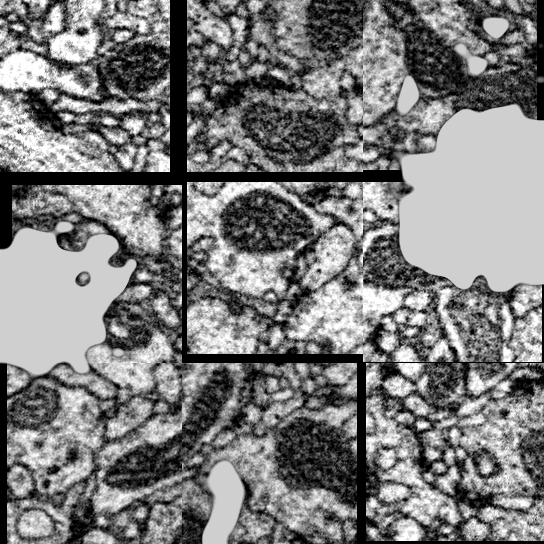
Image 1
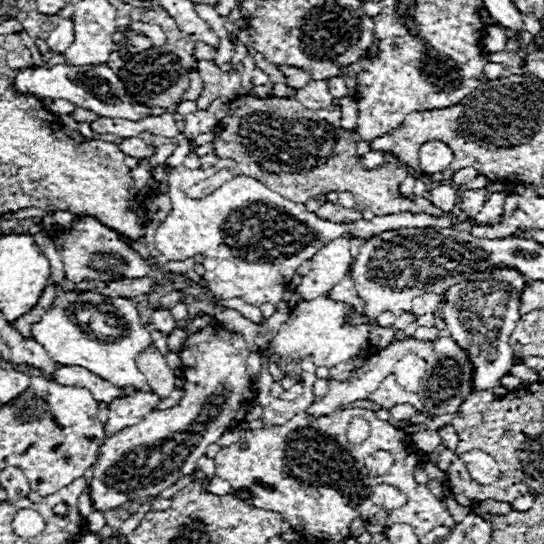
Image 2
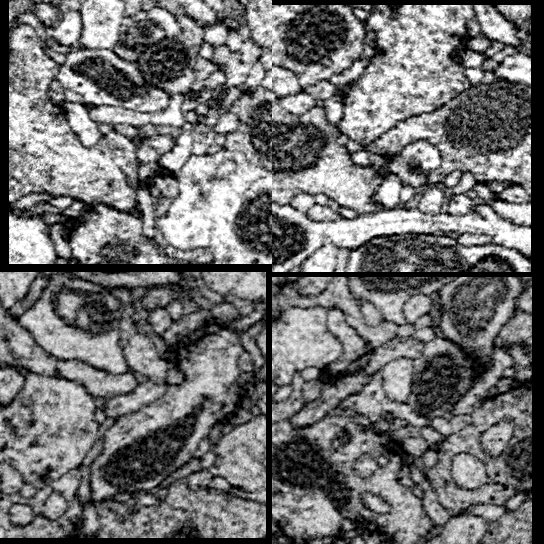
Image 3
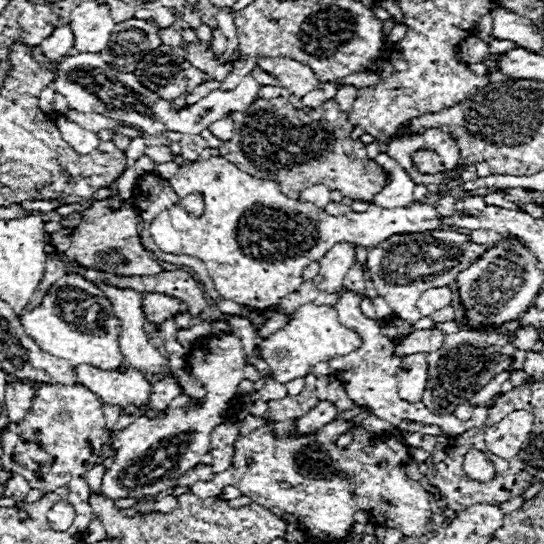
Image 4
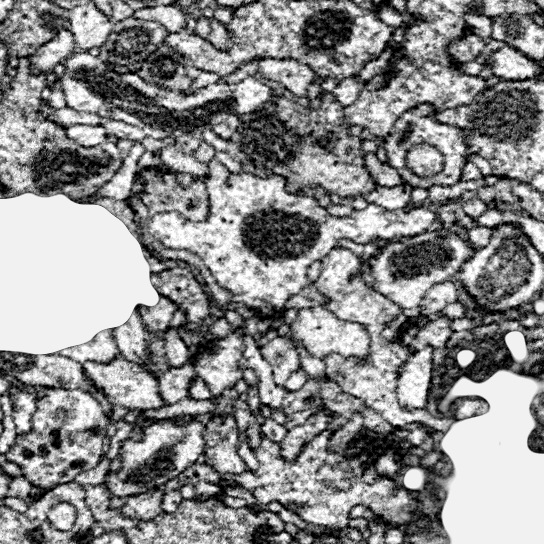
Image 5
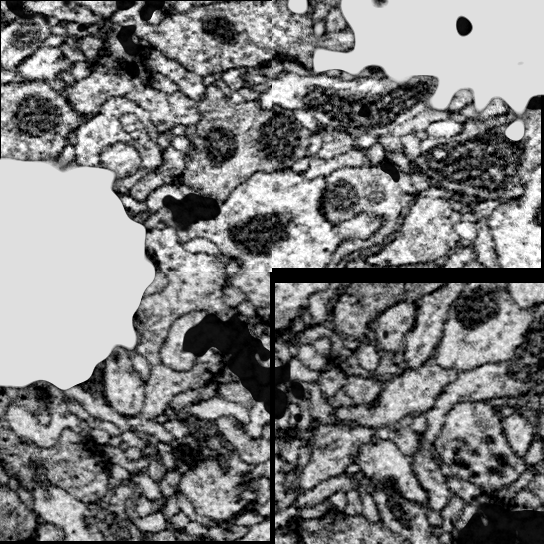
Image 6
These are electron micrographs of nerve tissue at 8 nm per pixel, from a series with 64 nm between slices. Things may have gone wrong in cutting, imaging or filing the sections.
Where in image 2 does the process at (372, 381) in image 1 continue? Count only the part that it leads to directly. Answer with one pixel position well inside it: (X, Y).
(381, 365)

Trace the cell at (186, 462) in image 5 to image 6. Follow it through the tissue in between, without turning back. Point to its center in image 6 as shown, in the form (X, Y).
(381, 461)

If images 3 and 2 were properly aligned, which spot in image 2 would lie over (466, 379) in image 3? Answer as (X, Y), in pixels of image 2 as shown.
(478, 375)

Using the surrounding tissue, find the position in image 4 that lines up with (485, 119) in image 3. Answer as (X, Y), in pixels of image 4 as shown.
(499, 115)

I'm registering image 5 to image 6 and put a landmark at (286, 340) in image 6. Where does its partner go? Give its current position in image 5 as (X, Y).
(259, 329)

